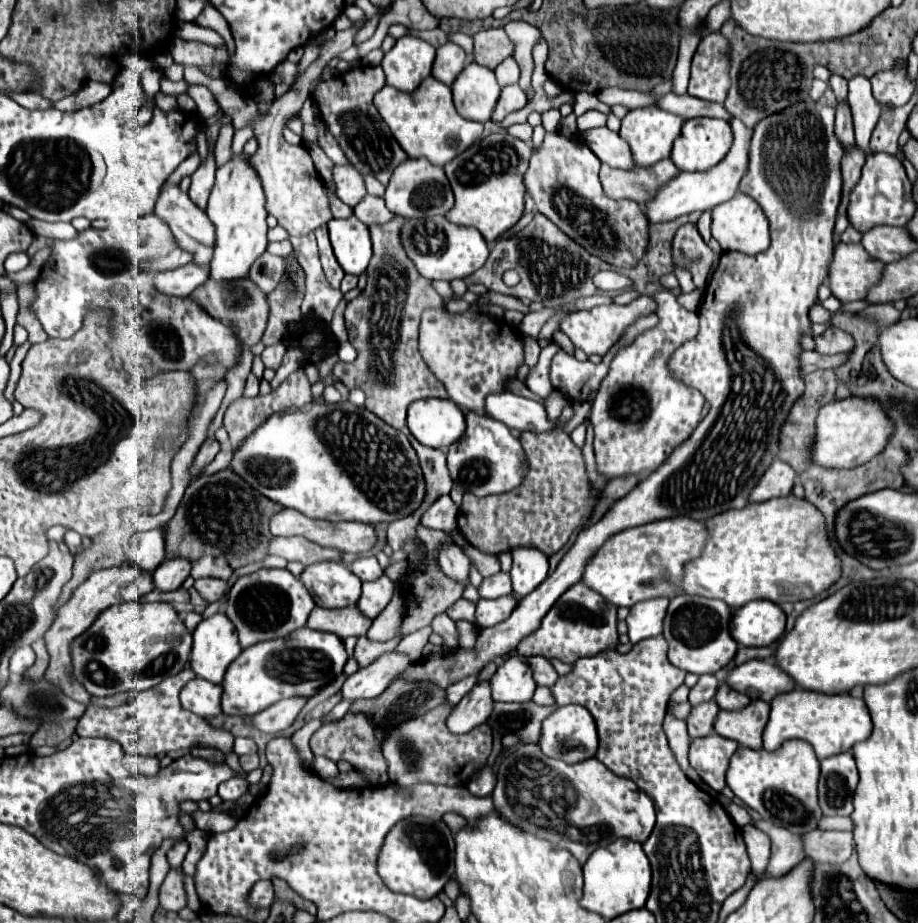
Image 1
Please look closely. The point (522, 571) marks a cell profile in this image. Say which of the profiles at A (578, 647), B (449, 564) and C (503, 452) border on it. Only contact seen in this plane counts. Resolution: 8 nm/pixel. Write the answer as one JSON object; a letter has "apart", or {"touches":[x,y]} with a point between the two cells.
{"A":"apart","B":"apart","C":"apart"}

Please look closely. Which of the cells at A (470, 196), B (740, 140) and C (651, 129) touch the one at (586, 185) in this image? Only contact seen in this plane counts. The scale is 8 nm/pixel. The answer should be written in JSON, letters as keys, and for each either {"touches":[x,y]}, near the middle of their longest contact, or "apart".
{"A":{"touches":[526,170]},"B":{"touches":[644,216]},"C":"apart"}

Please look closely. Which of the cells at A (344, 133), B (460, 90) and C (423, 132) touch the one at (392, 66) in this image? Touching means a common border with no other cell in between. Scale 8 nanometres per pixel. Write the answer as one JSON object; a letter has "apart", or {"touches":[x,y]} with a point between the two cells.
{"A":{"touches":[384,74]},"B":"apart","C":{"touches":[404,90]}}

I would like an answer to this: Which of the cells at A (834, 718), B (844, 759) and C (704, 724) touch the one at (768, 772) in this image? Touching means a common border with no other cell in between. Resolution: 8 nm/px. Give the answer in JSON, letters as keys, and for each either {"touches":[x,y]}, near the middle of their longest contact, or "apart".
{"A":{"touches":[795,738]},"B":{"touches":[817,789]},"C":"apart"}

